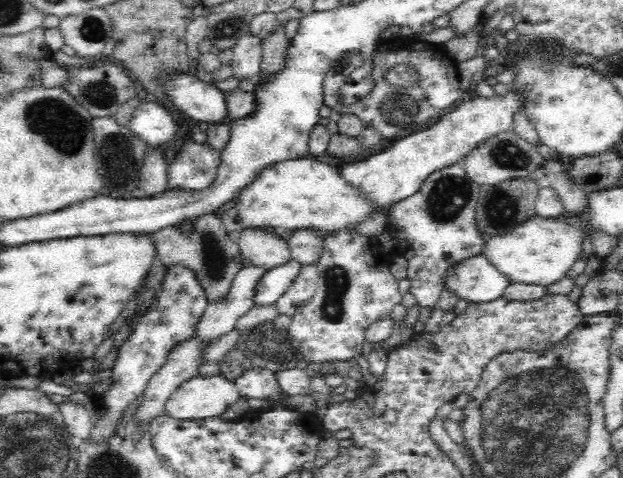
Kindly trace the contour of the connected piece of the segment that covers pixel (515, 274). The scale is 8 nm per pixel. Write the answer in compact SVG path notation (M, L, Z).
M535 214L508 232L485 237L485 249L481 254L488 255L498 271L509 277L510 282L550 286L566 277L576 259L584 256L584 239L582 228L571 223L564 214L548 219Z

